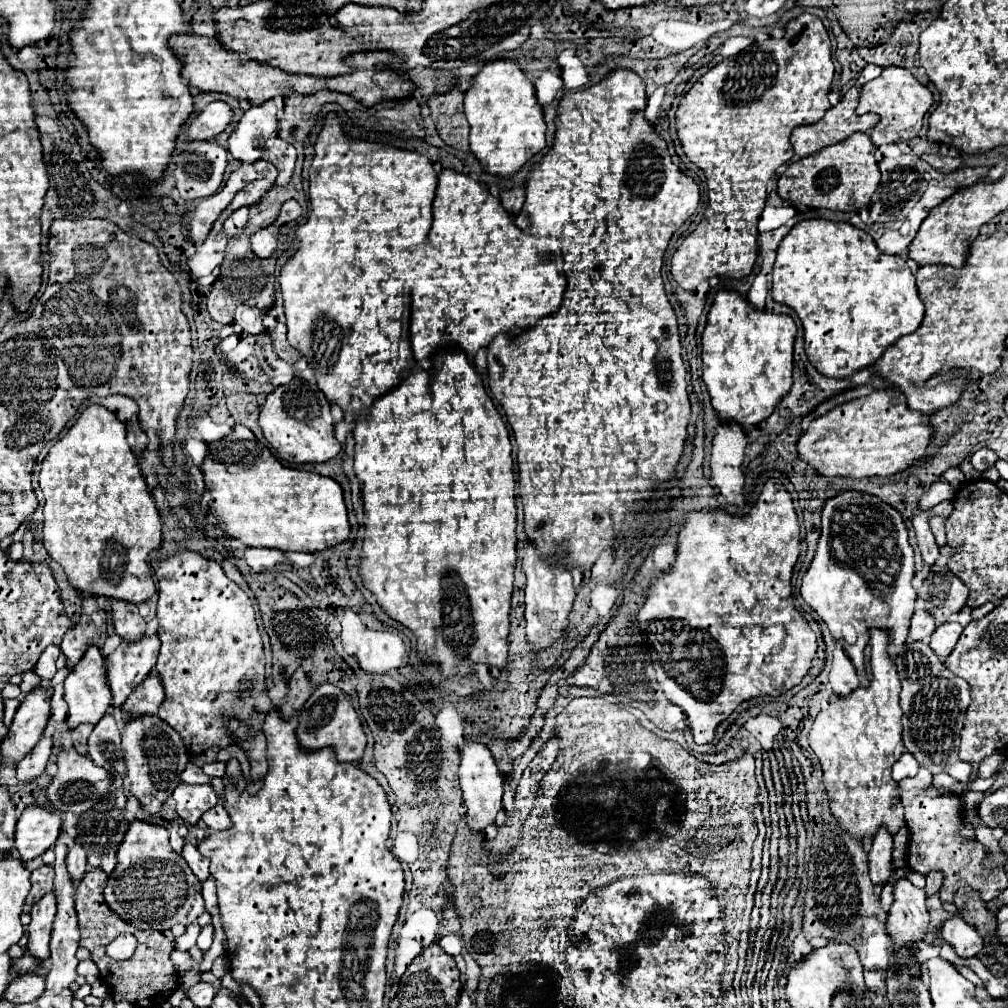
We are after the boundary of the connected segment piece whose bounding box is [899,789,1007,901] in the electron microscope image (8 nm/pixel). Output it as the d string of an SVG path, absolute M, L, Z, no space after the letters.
M923 789L923 791L901 791L901 803L905 807L905 821L909 829L907 845L907 863L913 871L927 875L933 869L945 873L943 887L939 891L941 901L953 901L953 893L961 887L971 887L981 893L983 901L999 897L1007 887L1007 875L1001 867L985 871L981 861L987 853L987 847L975 839L965 839L957 833L957 823L961 819L963 807L957 795L937 795L935 791L943 789Z

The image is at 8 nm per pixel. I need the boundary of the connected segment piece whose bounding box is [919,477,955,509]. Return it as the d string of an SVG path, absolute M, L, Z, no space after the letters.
M939 477L939 479L933 481L931 487L921 495L921 499L919 499L919 509L929 509L929 507L933 507L933 505L937 505L937 503L941 503L941 501L945 501L945 499L953 499L953 495L955 495L953 485L947 483L947 481L943 481L943 479Z

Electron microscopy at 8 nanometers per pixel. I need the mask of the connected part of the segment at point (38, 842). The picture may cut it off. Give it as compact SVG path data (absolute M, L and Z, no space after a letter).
M29 805L21 813L15 831L15 847L23 859L23 863L39 857L45 849L49 849L59 835L59 813L43 807Z

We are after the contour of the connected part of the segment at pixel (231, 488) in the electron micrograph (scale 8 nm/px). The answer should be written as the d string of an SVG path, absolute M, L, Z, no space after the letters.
M237 425L231 435L211 445L209 455L201 467L205 483L211 491L209 509L217 513L217 519L227 525L227 535L241 539L247 547L271 547L281 551L307 551L319 553L349 539L351 525L347 519L347 507L341 485L325 475L285 467L267 447L261 447L251 429Z

